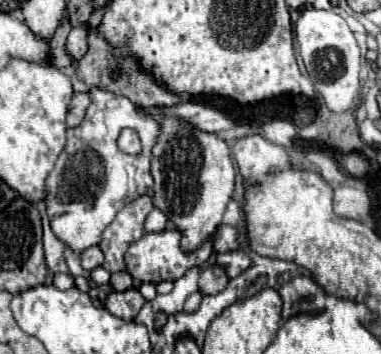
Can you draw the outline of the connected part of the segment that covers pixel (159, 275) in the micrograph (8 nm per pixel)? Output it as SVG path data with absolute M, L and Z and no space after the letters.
M165 230L159 234L145 234L141 240L133 242L129 246L129 250L125 252L125 266L127 266L127 272L133 276L133 280L137 280L137 282L151 282L151 284L157 284L161 280L175 282L189 268L201 266L203 262L206 262L211 252L213 252L211 240L207 240L199 250L195 250L191 254L183 254L179 250L179 232L177 230Z

